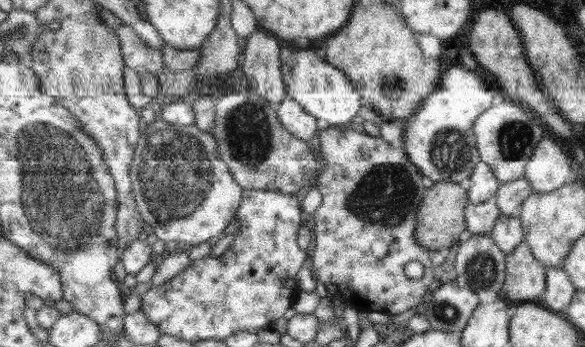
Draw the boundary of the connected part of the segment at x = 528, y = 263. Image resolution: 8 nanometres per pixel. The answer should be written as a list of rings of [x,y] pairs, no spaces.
[[[522,241],[516,250],[507,253],[506,266],[507,299],[516,305],[539,302],[548,288],[548,268],[534,257],[528,241]]]

